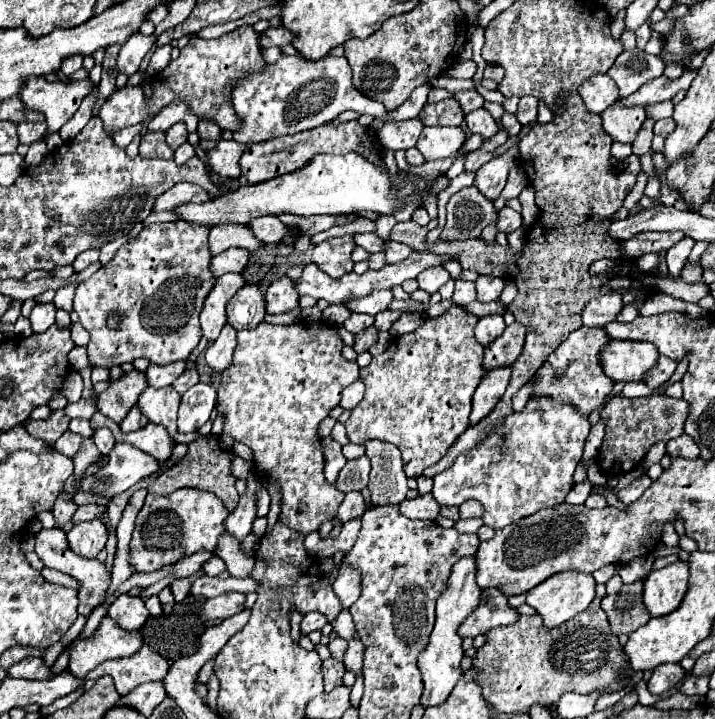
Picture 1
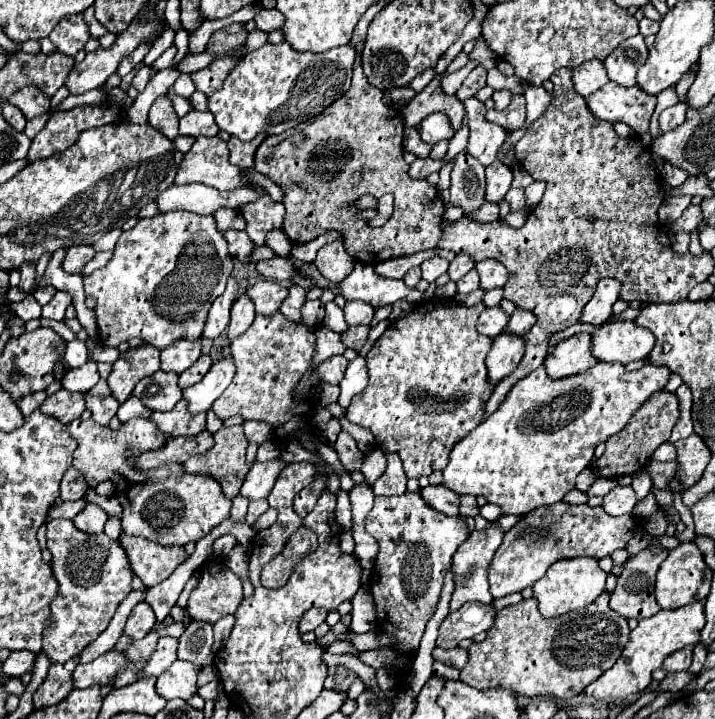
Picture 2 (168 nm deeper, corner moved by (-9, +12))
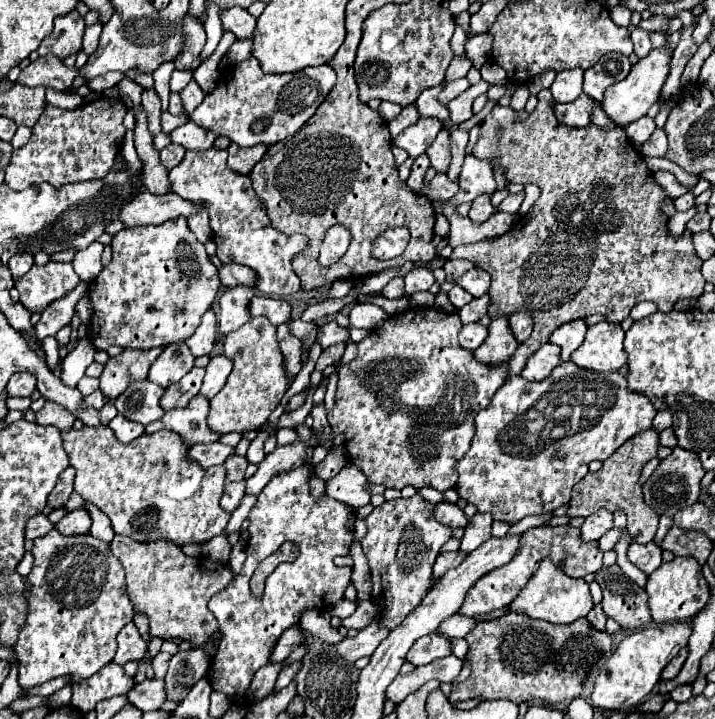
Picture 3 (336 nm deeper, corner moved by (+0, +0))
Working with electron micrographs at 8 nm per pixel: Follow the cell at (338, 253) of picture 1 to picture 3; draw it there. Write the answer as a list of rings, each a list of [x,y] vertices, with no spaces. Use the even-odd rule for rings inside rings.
[[[332,226],[332,228],[326,232],[326,238],[324,238],[324,244],[322,244],[318,262],[324,264],[326,268],[332,266],[332,264],[336,264],[338,258],[346,252],[348,242],[350,242],[348,230],[342,228],[342,226]]]

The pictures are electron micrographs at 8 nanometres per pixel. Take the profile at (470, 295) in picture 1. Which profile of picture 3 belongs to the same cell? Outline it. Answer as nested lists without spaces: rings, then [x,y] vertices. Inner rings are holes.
[[[458,284],[452,286],[452,290],[448,292],[448,298],[450,298],[450,302],[452,302],[456,308],[462,308],[462,306],[466,306],[466,304],[472,300],[472,296],[470,296],[462,286],[458,286]]]

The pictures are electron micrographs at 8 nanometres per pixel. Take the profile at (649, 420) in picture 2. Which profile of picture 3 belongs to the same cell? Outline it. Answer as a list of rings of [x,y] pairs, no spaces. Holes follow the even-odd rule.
[[[648,428],[646,432],[634,436],[634,440],[628,440],[626,444],[622,444],[622,448],[618,448],[618,452],[614,452],[614,456],[610,456],[604,466],[594,472],[584,476],[572,490],[572,500],[570,500],[570,510],[568,516],[590,516],[592,512],[606,508],[610,512],[614,512],[616,508],[622,508],[624,514],[628,516],[628,534],[634,542],[638,544],[646,544],[652,542],[656,530],[658,530],[658,514],[654,512],[654,508],[646,506],[642,500],[642,488],[638,484],[640,472],[644,468],[646,462],[650,462],[660,446],[660,438],[658,432],[654,428]]]

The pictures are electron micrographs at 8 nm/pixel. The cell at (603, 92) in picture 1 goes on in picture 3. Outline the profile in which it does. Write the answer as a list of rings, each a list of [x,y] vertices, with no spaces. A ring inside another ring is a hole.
[[[580,68],[558,72],[554,84],[550,86],[554,100],[556,102],[574,102],[584,92],[582,76],[584,76],[584,70],[580,70]]]

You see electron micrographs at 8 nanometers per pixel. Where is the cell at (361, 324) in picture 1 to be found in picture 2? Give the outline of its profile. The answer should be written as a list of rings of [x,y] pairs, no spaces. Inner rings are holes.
[[[355,300],[355,302],[347,302],[345,308],[343,308],[343,312],[345,312],[345,322],[347,322],[347,326],[359,326],[359,324],[369,326],[375,310],[373,310],[373,306]]]

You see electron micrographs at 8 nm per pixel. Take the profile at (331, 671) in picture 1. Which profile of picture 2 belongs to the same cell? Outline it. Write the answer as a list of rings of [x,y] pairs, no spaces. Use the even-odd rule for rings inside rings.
[[[333,666],[327,670],[327,678],[325,678],[325,690],[341,690],[347,692],[347,686],[351,684],[355,676],[351,674],[351,670],[343,668],[343,666]]]

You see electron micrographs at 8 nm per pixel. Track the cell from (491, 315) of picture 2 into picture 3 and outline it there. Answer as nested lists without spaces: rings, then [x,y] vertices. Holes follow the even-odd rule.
[[[480,322],[466,324],[466,326],[462,326],[462,330],[460,330],[460,344],[462,344],[466,350],[474,352],[474,350],[486,340],[486,336],[488,336],[488,328],[484,328]]]

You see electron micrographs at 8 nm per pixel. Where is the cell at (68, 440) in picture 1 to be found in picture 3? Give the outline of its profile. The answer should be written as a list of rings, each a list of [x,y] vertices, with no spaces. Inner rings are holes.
[[[84,426],[82,430],[64,430],[62,440],[70,456],[70,466],[76,470],[74,492],[78,492],[86,502],[98,506],[110,518],[116,534],[128,536],[136,542],[168,540],[178,546],[204,544],[210,538],[224,534],[230,520],[230,514],[220,508],[226,472],[222,466],[202,468],[200,464],[188,460],[188,446],[176,432],[160,430],[156,434],[142,434],[130,444],[122,444],[108,426]]]

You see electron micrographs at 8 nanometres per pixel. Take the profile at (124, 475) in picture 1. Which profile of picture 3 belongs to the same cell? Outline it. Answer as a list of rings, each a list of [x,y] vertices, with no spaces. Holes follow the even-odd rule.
[[[212,442],[212,444],[196,444],[188,450],[190,460],[198,462],[202,468],[210,468],[210,466],[218,466],[222,464],[230,454],[234,454],[234,448],[224,446],[220,442]]]

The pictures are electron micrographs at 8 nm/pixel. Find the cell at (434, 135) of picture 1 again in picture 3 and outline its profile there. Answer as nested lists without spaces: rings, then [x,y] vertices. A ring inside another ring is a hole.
[[[422,118],[414,126],[406,128],[394,138],[398,148],[404,148],[412,158],[426,152],[426,148],[434,142],[434,136],[442,130],[442,122],[434,118]]]

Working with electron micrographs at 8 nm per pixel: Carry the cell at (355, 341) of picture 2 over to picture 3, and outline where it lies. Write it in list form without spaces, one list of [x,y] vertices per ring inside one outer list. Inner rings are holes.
[[[334,344],[334,346],[326,348],[326,350],[320,354],[318,362],[316,362],[316,370],[324,370],[324,368],[332,366],[334,362],[338,362],[338,360],[342,358],[342,354],[344,354],[344,348],[346,348],[346,344]]]

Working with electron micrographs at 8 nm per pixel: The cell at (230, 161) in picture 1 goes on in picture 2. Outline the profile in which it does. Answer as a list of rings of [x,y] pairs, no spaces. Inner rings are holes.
[[[261,132],[259,136],[255,136],[249,142],[237,140],[235,136],[229,140],[229,150],[231,150],[231,164],[239,166],[239,168],[253,168],[253,158],[255,158],[255,150],[259,148],[259,144],[267,138],[265,132]]]

